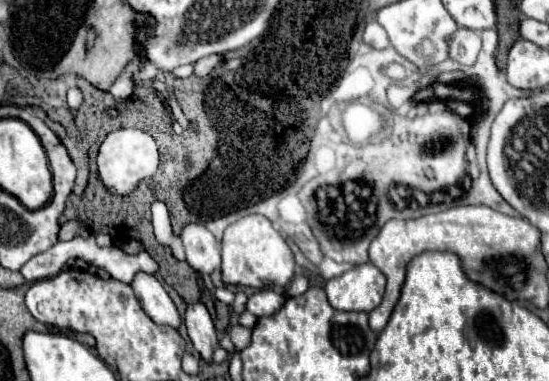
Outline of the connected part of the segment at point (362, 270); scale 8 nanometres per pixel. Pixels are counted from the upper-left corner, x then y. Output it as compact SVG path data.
M357 265L325 283L325 293L337 311L373 311L385 293L385 275L373 265Z

